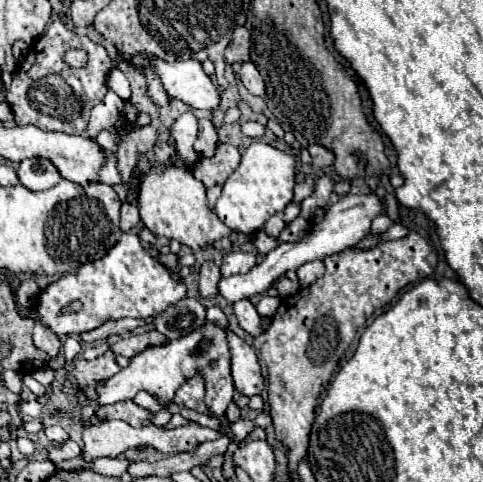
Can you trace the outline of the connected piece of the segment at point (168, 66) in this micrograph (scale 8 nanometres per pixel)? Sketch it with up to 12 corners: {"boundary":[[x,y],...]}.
{"boundary":[[158,61],[172,99],[218,111],[220,93],[198,61]]}

